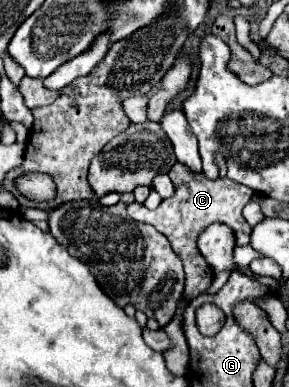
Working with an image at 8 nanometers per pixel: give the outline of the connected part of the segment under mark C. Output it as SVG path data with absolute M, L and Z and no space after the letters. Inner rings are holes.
M176 162L170 172L168 172L170 180L174 182L174 196L162 200L162 204L156 210L148 210L138 206L136 202L128 206L128 216L136 222L148 222L152 224L158 232L162 232L170 244L172 250L180 256L182 264L184 264L184 274L186 274L186 282L184 282L184 300L196 298L204 292L208 292L212 278L214 278L214 270L210 268L210 264L204 260L204 256L200 256L200 250L196 248L196 240L200 236L200 232L204 232L210 224L222 222L227 224L237 234L237 246L245 246L250 243L250 234L252 227L244 220L242 216L242 208L250 202L252 198L252 188L236 184L228 178L218 178L218 180L208 180L204 174L196 174L190 168L184 168L180 162Z

